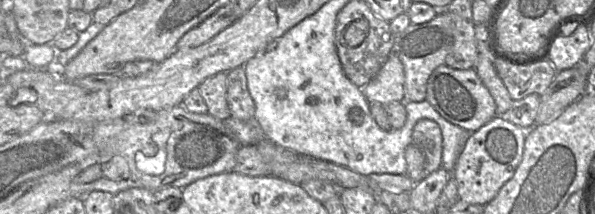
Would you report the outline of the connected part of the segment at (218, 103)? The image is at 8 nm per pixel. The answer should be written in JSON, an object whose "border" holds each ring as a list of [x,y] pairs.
{"border":[[[224,72],[204,80],[198,87],[200,95],[208,107],[208,113],[213,117],[225,121],[230,118],[227,101],[227,74]]]}

